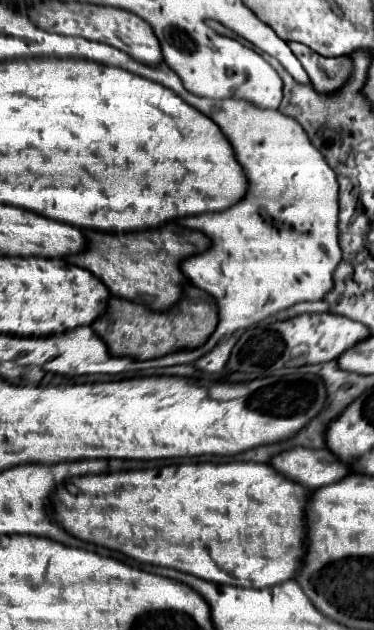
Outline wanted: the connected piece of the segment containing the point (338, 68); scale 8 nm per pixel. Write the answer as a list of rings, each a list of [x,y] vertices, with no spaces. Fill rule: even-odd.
[[[288,43],[288,47],[294,51],[298,61],[306,69],[312,85],[320,93],[336,91],[346,81],[346,75],[352,71],[352,61],[348,57],[326,59],[302,43]]]

